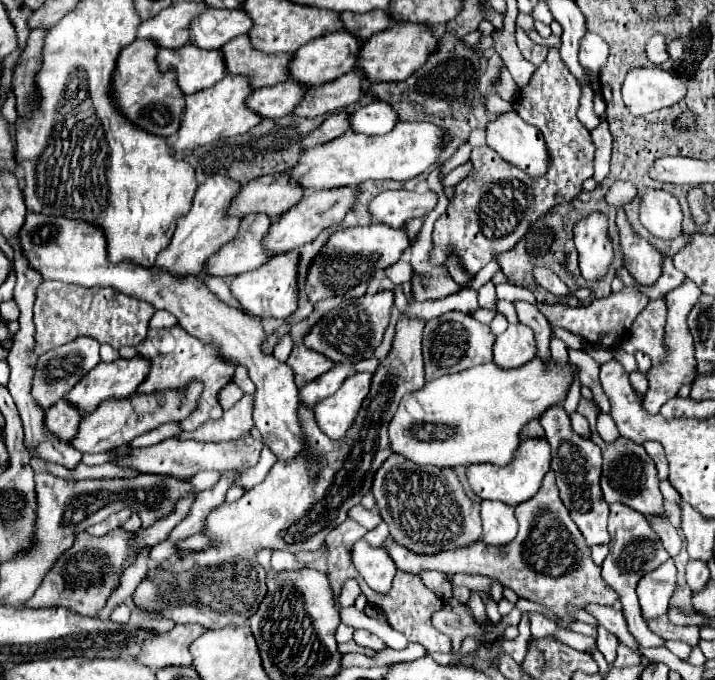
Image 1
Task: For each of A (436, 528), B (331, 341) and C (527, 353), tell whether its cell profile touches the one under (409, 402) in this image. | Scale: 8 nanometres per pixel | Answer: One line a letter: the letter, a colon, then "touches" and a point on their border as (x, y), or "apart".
A: touches (419, 463)
B: apart
C: touches (513, 367)

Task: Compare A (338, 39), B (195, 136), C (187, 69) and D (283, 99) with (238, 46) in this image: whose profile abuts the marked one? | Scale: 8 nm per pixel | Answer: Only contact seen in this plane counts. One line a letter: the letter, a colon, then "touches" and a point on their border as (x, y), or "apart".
A: touches (289, 65)
B: touches (245, 76)
C: touches (224, 60)
D: touches (272, 85)

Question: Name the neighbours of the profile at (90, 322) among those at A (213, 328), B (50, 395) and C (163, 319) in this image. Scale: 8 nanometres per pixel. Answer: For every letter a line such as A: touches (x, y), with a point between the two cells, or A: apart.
A: touches (103, 286)
B: touches (73, 339)
C: touches (150, 318)

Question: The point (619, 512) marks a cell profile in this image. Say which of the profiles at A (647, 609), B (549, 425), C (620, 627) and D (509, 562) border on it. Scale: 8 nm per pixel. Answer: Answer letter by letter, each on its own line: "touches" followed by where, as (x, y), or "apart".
A: touches (639, 581)
B: touches (607, 529)
C: touches (628, 630)
D: touches (607, 583)

